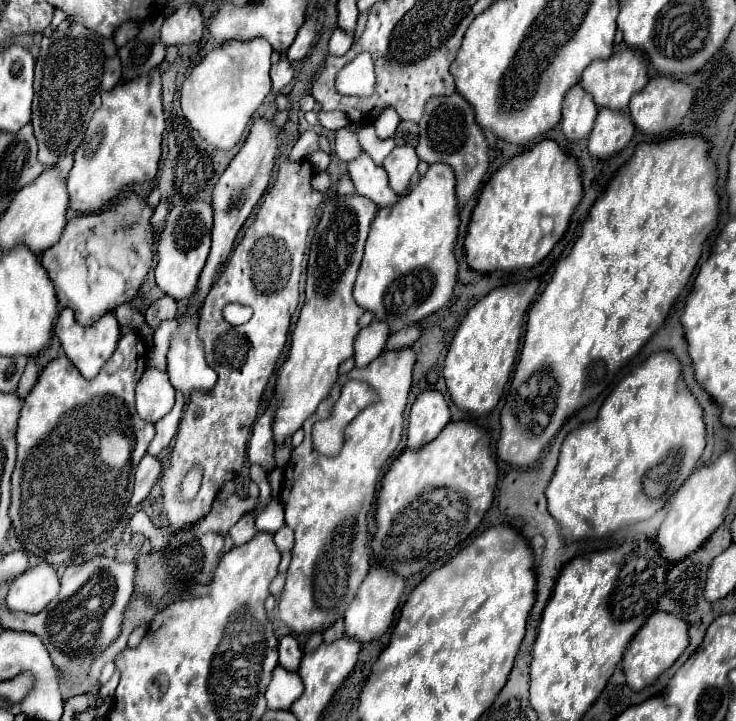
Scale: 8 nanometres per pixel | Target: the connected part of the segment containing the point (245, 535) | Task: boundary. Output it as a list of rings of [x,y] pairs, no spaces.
[[[245,513],[235,527],[231,527],[229,531],[231,539],[235,541],[235,545],[243,545],[247,541],[251,541],[255,535],[257,535],[257,529],[255,529],[255,515],[253,513]]]

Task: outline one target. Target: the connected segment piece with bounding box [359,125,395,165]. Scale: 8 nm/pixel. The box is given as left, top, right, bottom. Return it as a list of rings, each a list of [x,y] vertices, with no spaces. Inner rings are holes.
[[[371,125],[361,127],[359,131],[359,143],[363,145],[363,149],[369,153],[369,157],[381,165],[381,161],[391,153],[391,149],[395,147],[395,143],[391,139],[377,139],[375,131]]]

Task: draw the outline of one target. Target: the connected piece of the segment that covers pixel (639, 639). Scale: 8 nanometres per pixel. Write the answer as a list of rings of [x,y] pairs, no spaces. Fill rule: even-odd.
[[[657,611],[653,613],[647,623],[637,631],[637,635],[631,639],[625,655],[623,655],[623,671],[627,677],[627,685],[633,691],[641,691],[643,687],[651,685],[657,681],[657,677],[661,673],[665,673],[687,649],[689,645],[689,635],[687,635],[689,625],[683,623],[683,619],[665,613],[665,611]]]

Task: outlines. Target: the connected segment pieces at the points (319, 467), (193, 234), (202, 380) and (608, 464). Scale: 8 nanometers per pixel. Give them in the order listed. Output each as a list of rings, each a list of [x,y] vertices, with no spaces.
[[[411,347],[407,349],[395,349],[385,351],[365,369],[351,369],[345,377],[339,377],[339,381],[369,381],[373,391],[377,393],[377,401],[369,407],[365,407],[343,431],[343,447],[335,457],[325,457],[313,449],[311,443],[311,429],[317,421],[327,419],[331,413],[331,407],[335,403],[335,397],[329,397],[305,423],[305,439],[299,447],[293,449],[289,463],[285,465],[285,489],[287,493],[279,493],[279,499],[283,503],[285,497],[285,525],[293,529],[295,533],[295,547],[291,565],[287,571],[285,591],[279,599],[279,619],[293,631],[293,633],[313,633],[327,629],[333,625],[339,617],[343,617],[347,605],[355,597],[355,591],[369,569],[369,553],[367,553],[367,513],[371,509],[377,477],[385,465],[385,461],[391,457],[395,447],[401,441],[403,433],[403,411],[407,405],[409,389],[411,389],[411,373],[415,365],[415,353]]]
[[[191,199],[187,203],[175,205],[167,217],[165,231],[161,233],[157,247],[159,263],[155,269],[155,279],[157,287],[175,301],[189,299],[197,291],[197,281],[211,247],[211,227],[213,227],[213,211],[211,205],[203,201]]]
[[[189,309],[183,317],[179,317],[179,327],[171,339],[171,347],[167,353],[167,375],[171,385],[181,391],[185,397],[189,397],[191,391],[209,391],[215,381],[217,375],[215,371],[207,365],[205,361],[205,351],[203,351],[203,341],[199,339],[199,311],[201,309]]]
[[[671,351],[651,353],[643,365],[619,381],[619,385],[609,393],[595,421],[579,425],[565,437],[555,475],[547,487],[549,513],[567,541],[603,537],[607,531],[617,531],[621,527],[645,521],[653,517],[693,473],[703,449],[703,409],[681,377],[679,359]]]

